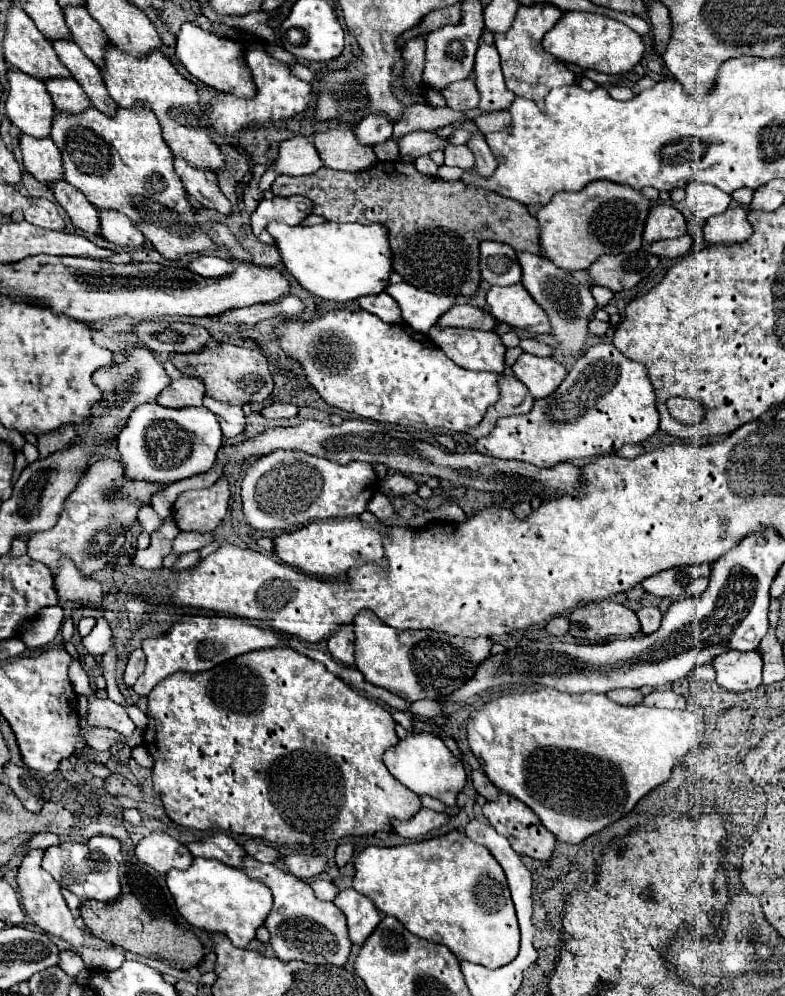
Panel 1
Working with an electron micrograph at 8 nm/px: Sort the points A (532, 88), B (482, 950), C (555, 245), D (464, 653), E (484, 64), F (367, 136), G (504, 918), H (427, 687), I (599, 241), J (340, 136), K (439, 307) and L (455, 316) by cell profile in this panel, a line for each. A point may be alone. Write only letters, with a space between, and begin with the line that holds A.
A
B G
C I
D H
E
F
J
K
L

